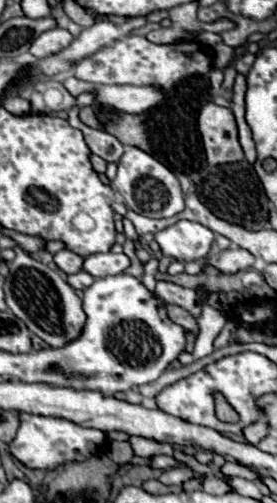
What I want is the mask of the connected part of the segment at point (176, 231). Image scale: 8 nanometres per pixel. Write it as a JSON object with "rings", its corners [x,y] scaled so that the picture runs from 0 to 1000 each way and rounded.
{"rings":[[[639,439],[632,447],[560,463],[560,479],[588,507],[639,519],[733,519],[769,491],[762,455],[697,439]]]}

